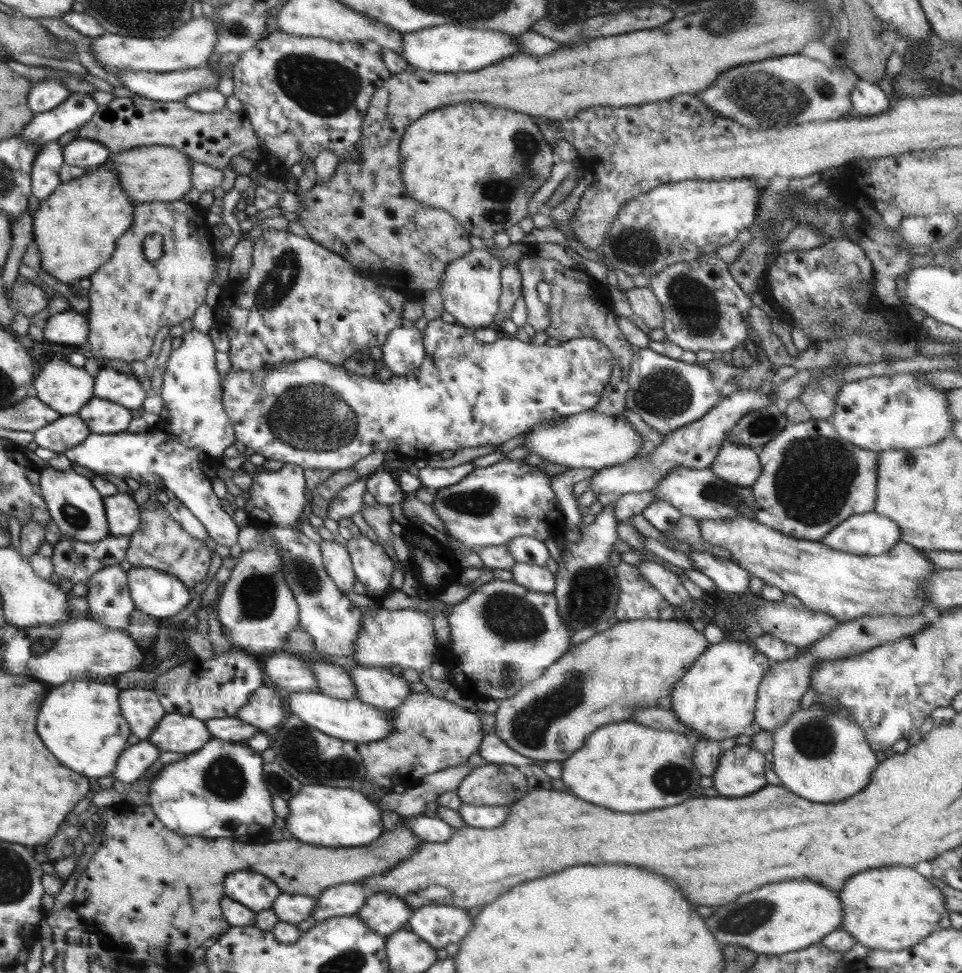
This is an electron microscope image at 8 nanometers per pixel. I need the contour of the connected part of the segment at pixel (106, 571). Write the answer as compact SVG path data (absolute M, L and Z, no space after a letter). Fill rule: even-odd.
M119 564L105 566L98 570L86 585L88 594L85 597L92 620L113 627L114 630L127 630L130 618L134 618L134 610L139 609L130 595L129 570L123 570Z

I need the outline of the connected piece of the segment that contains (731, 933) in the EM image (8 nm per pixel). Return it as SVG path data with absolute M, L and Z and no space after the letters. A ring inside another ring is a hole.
M790 880L760 886L754 892L736 897L726 906L714 907L712 916L704 918L718 942L739 945L754 953L780 955L806 949L822 938L842 929L844 920L839 891L810 880Z

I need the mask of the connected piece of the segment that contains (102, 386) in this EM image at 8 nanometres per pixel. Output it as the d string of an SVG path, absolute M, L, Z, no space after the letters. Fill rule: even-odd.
M110 367L101 368L95 378L95 396L111 400L129 409L140 408L149 392L142 389L140 379Z

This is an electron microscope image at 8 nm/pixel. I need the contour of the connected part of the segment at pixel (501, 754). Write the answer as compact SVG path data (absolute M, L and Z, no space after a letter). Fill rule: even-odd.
M490 734L482 737L479 754L485 762L508 763L527 769L534 764L534 759L512 750L498 735Z

